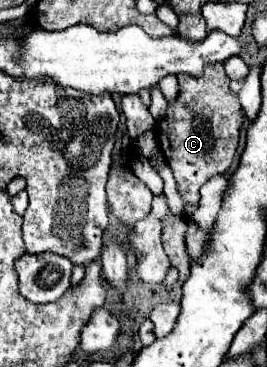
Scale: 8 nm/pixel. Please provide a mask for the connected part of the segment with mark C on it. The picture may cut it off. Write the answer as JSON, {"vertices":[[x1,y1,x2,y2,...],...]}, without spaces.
{"vertices":[[224,65,206,69,202,77,178,75,178,83,178,97,168,103,164,119,156,123,156,139,174,173,178,193,182,195,184,203,194,205,198,203,198,189,214,175,222,175,230,169,238,149,244,115,236,93,228,89,230,79,226,77]]}

